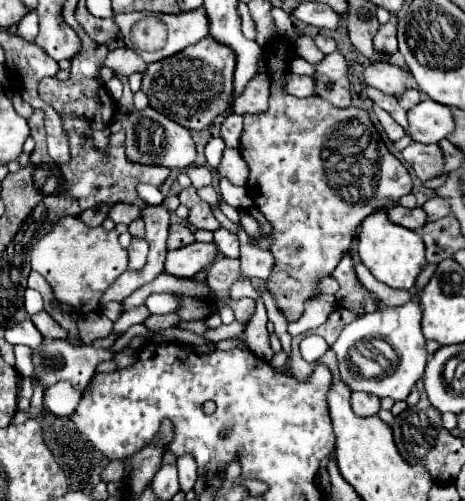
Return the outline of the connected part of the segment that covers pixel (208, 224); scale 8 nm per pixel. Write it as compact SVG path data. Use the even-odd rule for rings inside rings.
M190 186L190 188L182 190L178 196L180 196L180 202L184 202L186 208L188 208L188 222L190 222L192 226L204 228L204 230L216 230L216 228L220 228L218 220L216 220L214 214L212 214L210 204L206 204L206 202L196 194L196 188Z

